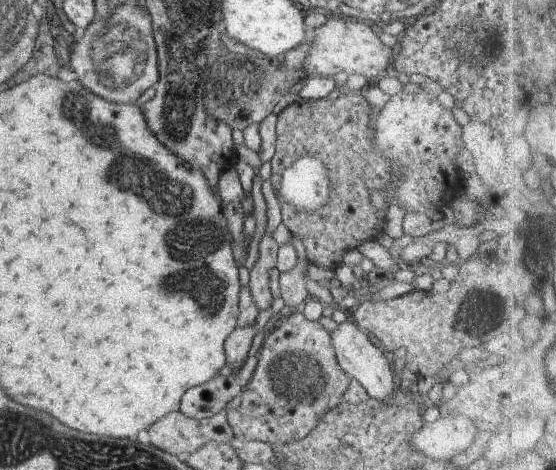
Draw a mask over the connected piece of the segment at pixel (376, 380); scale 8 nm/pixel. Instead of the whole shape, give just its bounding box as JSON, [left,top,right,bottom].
[331,318,397,400]

